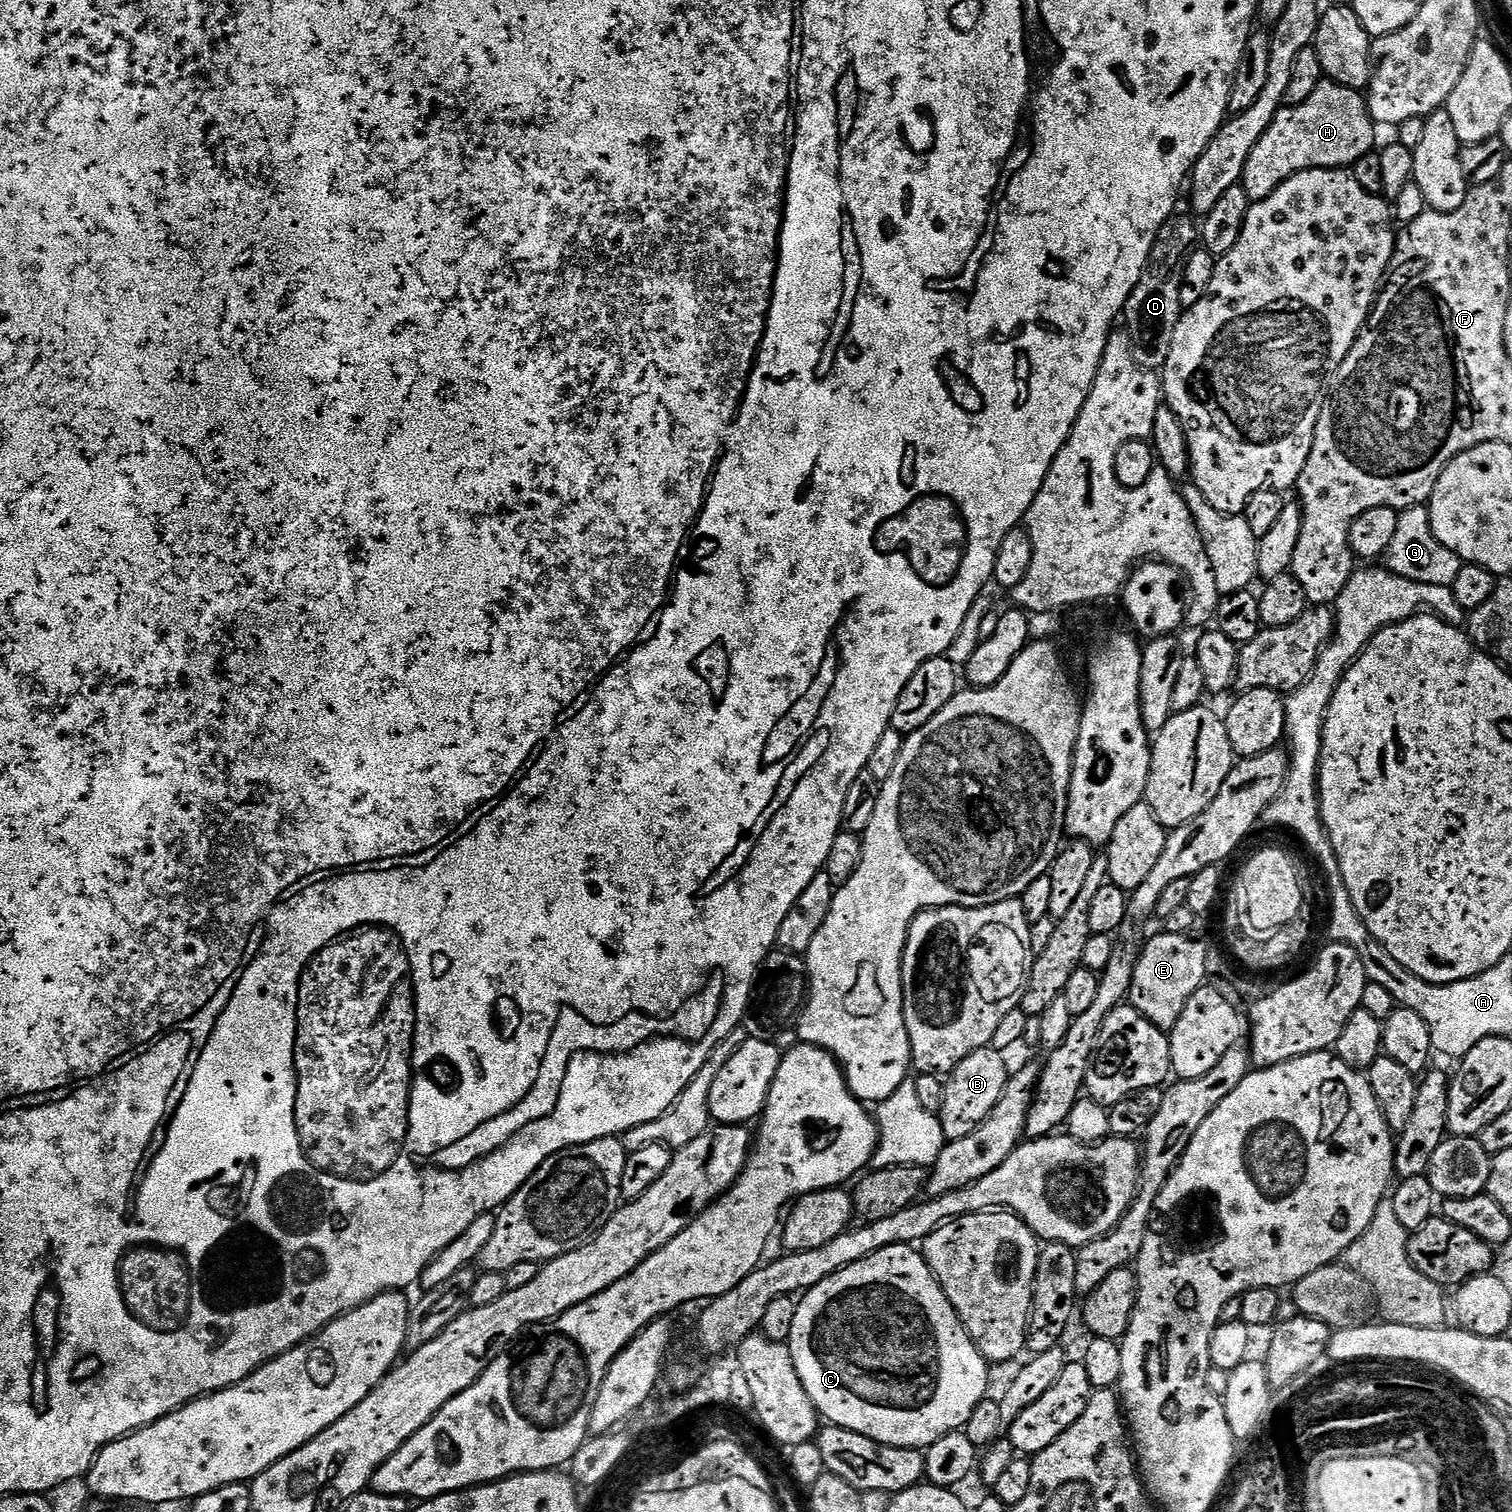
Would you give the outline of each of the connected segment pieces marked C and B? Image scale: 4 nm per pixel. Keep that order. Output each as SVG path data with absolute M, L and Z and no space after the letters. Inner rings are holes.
M911 1244L886 1246L818 1282L818 1286L808 1289L799 1297L794 1314L794 1326L790 1326L790 1338L787 1340L788 1349L794 1358L794 1366L798 1370L798 1378L810 1394L817 1412L829 1425L845 1428L851 1432L862 1434L879 1444L889 1444L899 1448L919 1448L927 1450L938 1438L963 1429L964 1424L974 1414L974 1406L989 1395L988 1371L990 1365L982 1353L976 1349L976 1344L965 1330L964 1323L958 1318L954 1306L946 1298L942 1286L936 1280L936 1275L930 1270L923 1255Z
M991 1046L979 1048L966 1057L953 1072L947 1073L939 1114L947 1141L966 1138L966 1134L973 1132L988 1117L990 1110L994 1110L998 1098L1002 1098L1002 1090L1008 1085L1010 1075L1010 1067L1008 1068L1004 1059L1005 1053L998 1052Z

